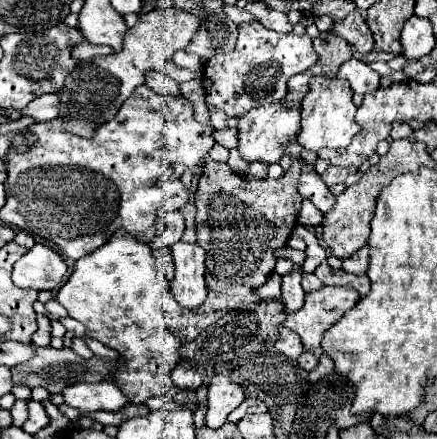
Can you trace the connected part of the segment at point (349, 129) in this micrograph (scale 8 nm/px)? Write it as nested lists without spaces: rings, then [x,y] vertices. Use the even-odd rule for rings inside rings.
[[[313,77],[309,81],[309,93],[301,101],[301,133],[297,135],[297,143],[309,151],[319,151],[323,147],[339,149],[347,147],[351,139],[359,133],[359,125],[355,123],[357,107],[351,101],[353,91],[347,81],[339,81],[339,77]]]

